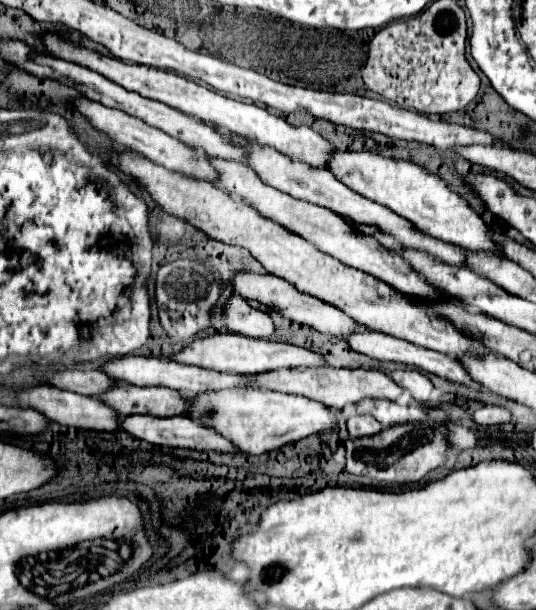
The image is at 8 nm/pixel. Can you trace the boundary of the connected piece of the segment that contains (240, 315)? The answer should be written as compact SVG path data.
M233 294L225 302L225 308L231 314L229 332L245 334L251 338L269 338L271 334L275 334L275 324L271 322L269 312L251 308L251 304L247 300L243 300L241 296Z

